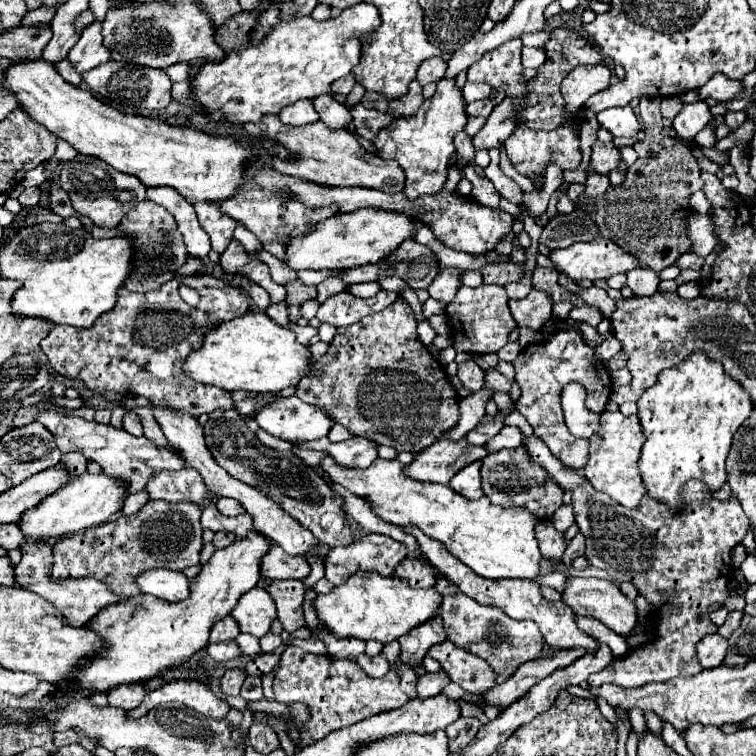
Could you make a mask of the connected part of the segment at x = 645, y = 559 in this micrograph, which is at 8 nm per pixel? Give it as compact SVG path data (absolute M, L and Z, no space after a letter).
M526 437L526 449L532 461L542 465L564 491L572 491L576 525L586 537L588 563L608 571L616 583L634 583L640 595L654 603L656 611L662 609L658 613L662 623L658 623L656 641L634 649L622 661L617 659L604 671L590 675L588 683L592 687L604 683L642 687L650 681L668 681L672 677L700 673L702 667L696 657L696 643L718 631L708 615L720 609L720 601L730 595L730 551L744 539L750 525L734 493L730 493L726 501L716 501L714 497L706 497L706 485L702 485L702 481L688 481L682 491L682 497L686 497L682 513L670 513L662 501L654 501L652 497L644 497L642 505L636 509L626 509L618 503L612 505L610 495L594 491L576 469L562 465L542 439Z

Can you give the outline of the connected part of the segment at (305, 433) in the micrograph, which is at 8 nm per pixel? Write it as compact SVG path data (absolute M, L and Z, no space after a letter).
M296 395L278 399L274 405L264 407L256 417L258 427L266 429L270 435L280 437L284 441L298 441L298 439L318 439L326 437L334 425L334 419L304 401Z

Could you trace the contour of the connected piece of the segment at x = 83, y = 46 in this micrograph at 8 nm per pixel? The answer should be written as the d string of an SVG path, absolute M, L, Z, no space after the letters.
M96 21L94 25L84 29L78 43L70 49L68 59L72 61L72 65L78 73L90 71L90 69L94 69L102 63L108 63L112 59L110 51L102 45L102 33L100 31L102 31L102 23Z

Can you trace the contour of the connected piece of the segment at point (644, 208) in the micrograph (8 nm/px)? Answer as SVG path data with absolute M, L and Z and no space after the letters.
M660 97L640 99L638 109L646 139L634 145L638 159L630 165L626 179L618 187L610 187L602 197L594 199L596 209L586 209L602 237L614 241L624 251L634 253L638 261L642 261L640 265L658 273L690 251L690 239L686 237L686 221L690 219L690 213L694 213L690 195L702 189L700 167L690 147L682 139L662 133L660 101Z

